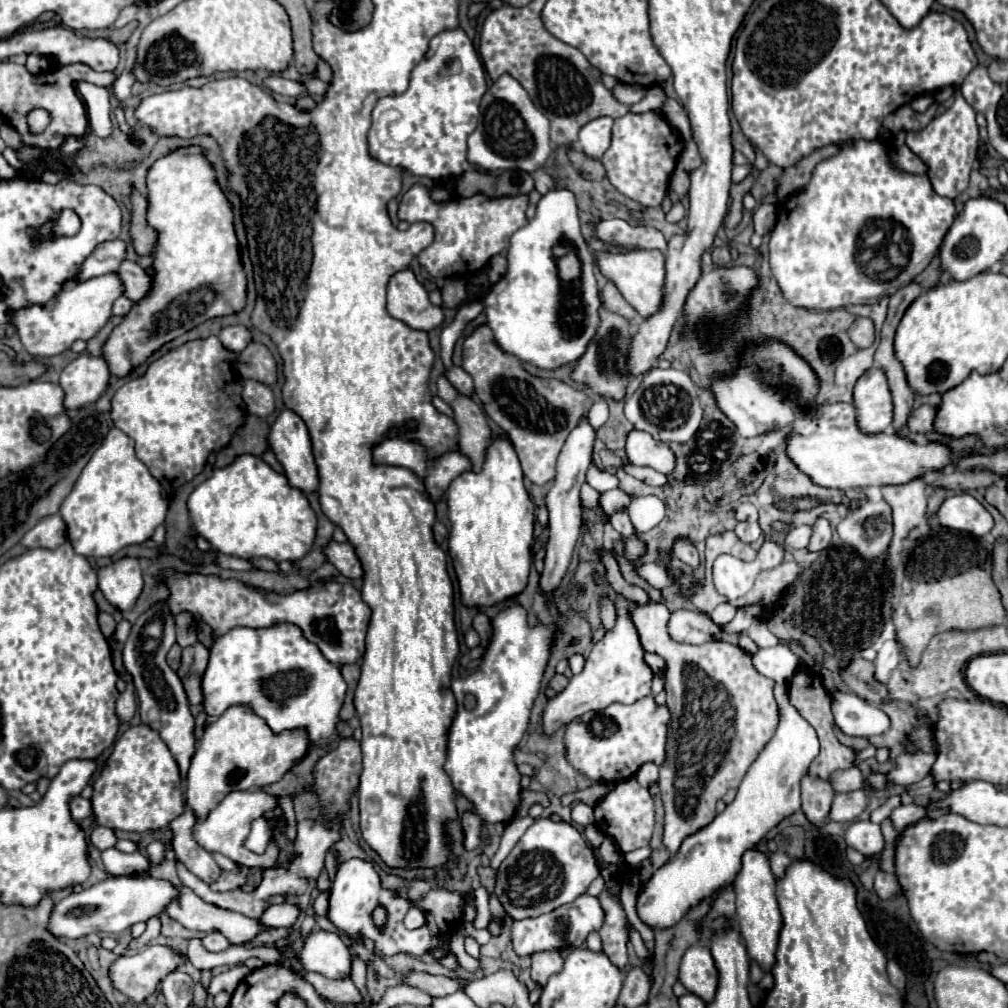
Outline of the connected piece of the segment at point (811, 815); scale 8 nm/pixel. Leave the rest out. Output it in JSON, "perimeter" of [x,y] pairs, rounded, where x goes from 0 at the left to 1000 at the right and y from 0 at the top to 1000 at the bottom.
{"perimeter":[[[801,767],[797,769],[797,773],[795,773],[797,805],[807,818],[816,818],[820,814],[826,789],[828,789],[828,785],[822,779],[822,775],[813,773],[813,771],[805,771]]]}

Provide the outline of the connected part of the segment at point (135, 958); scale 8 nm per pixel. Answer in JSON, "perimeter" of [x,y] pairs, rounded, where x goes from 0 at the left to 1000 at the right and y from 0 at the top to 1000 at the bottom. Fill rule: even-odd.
{"perimeter":[[[144,938],[142,941],[138,941],[132,947],[122,947],[116,949],[110,957],[108,957],[108,971],[112,975],[112,979],[116,983],[120,983],[132,997],[144,997],[146,991],[150,987],[154,987],[156,977],[172,963],[176,963],[178,959],[184,957],[184,947],[174,943],[172,939],[166,938]]]}

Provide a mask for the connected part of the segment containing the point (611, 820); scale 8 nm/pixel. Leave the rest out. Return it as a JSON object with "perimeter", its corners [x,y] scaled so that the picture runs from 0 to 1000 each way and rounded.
{"perimeter":[[[630,771],[616,775],[604,785],[598,795],[590,799],[590,818],[610,834],[616,846],[630,844],[634,840],[642,840],[646,834],[648,826],[648,813],[650,813],[650,803],[648,803],[648,793],[640,781],[632,777]]]}

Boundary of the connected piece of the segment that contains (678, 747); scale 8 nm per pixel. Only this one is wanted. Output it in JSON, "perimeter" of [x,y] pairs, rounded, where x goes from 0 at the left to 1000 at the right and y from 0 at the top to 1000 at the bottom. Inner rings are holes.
{"perimeter":[[[644,598],[632,602],[626,612],[638,644],[662,656],[660,686],[666,715],[662,753],[654,761],[654,783],[660,799],[658,838],[670,848],[680,830],[707,814],[711,809],[709,797],[721,783],[733,781],[745,757],[767,731],[773,717],[773,701],[767,691],[767,676],[747,664],[743,648],[719,636],[701,636],[695,640],[672,638],[662,626],[664,610],[658,598]],[[680,759],[686,759],[686,763],[676,765]],[[674,771],[684,771],[684,777],[674,777]]]}

